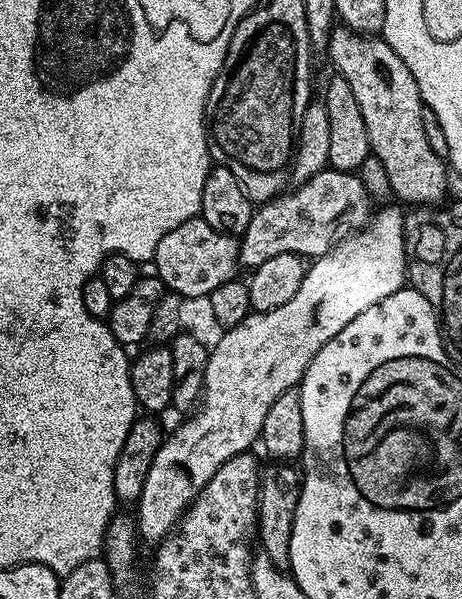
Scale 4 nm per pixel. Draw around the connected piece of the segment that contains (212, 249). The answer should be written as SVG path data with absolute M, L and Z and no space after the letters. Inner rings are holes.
M197 215L174 227L174 231L166 231L166 235L162 235L156 248L155 265L155 276L160 278L165 290L179 293L184 299L204 299L214 291L214 287L222 287L222 283L237 276L236 269L241 268L240 242L231 233L214 231L210 223Z

